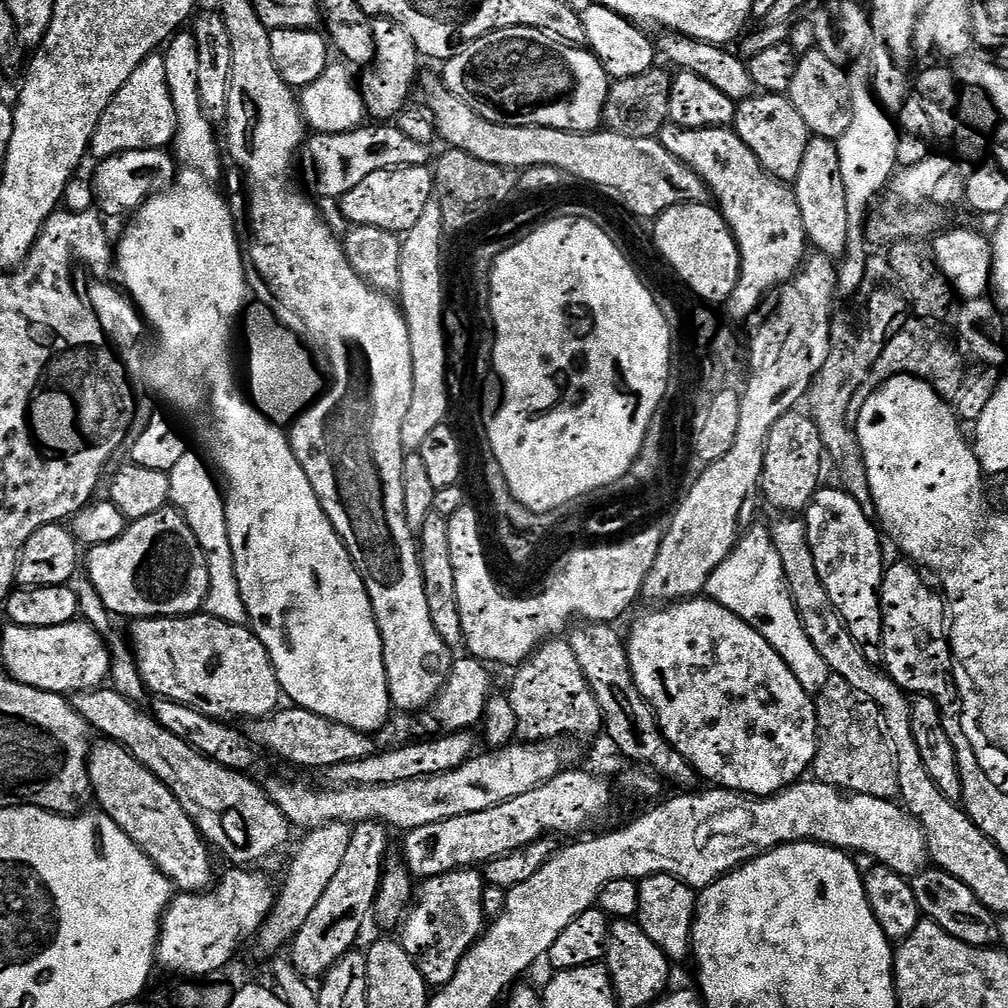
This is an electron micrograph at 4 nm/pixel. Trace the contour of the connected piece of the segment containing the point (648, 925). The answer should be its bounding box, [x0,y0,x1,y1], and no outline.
[634,874,697,962]

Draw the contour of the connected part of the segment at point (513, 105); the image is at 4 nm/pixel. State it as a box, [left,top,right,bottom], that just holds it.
[443,28,610,132]

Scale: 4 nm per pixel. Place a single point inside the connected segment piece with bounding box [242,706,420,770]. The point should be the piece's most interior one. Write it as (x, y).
(297, 735)

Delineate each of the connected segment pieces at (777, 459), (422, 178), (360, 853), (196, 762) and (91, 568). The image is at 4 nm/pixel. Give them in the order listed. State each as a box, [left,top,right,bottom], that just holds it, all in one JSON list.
[[760,410,826,514],[339,166,435,234],[288,820,389,980],[71,686,290,865],[86,506,210,618]]

